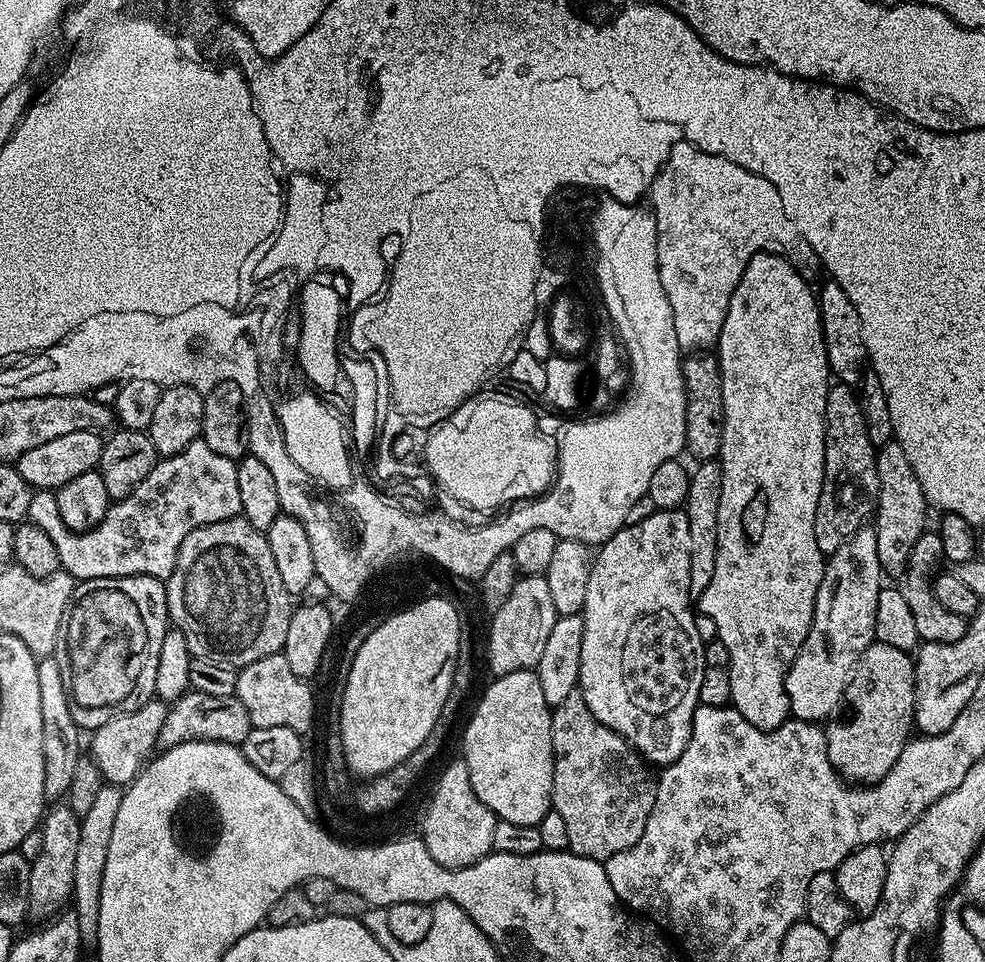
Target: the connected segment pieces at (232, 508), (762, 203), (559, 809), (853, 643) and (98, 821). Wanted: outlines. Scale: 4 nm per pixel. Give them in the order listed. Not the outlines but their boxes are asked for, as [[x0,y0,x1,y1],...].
[[27,438,240,582],[650,139,814,350],[550,690,657,862],[786,526,882,722],[71,782,124,945]]

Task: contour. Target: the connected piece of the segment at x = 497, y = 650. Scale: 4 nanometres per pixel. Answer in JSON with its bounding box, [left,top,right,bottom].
[488,575,557,677]

